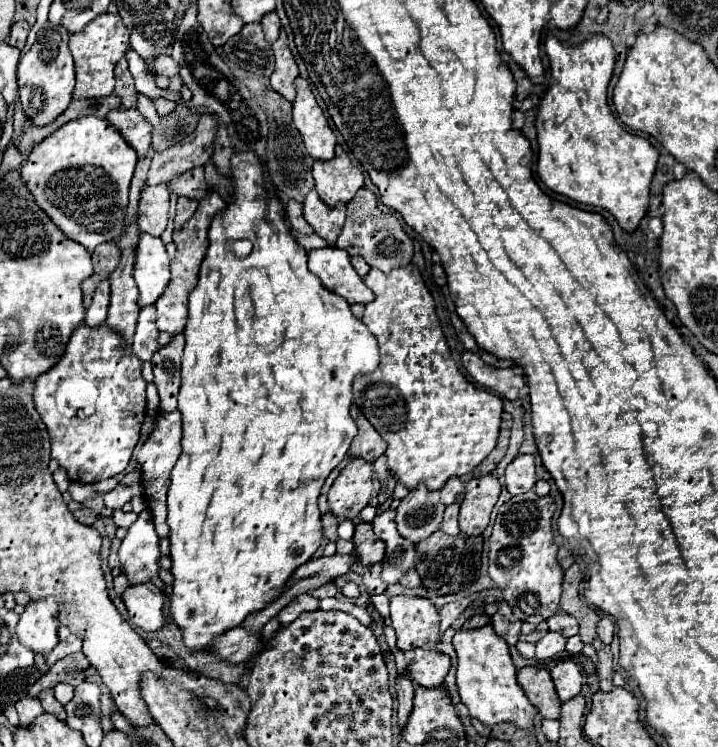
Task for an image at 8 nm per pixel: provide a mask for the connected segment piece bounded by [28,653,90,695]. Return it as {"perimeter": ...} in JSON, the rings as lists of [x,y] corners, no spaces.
{"perimeter":[[[74,653],[74,655],[68,655],[60,661],[56,661],[48,673],[44,673],[32,687],[30,687],[30,695],[38,695],[40,691],[48,689],[48,687],[54,687],[58,683],[68,683],[68,685],[80,685],[86,675],[84,671],[90,667],[90,661],[84,657],[84,653]]]}

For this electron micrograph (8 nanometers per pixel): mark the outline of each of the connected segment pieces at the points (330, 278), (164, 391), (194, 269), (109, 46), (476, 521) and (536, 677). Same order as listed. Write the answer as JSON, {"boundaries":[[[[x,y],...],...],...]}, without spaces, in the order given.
{"boundaries":[[[[324,247],[308,253],[308,269],[322,281],[322,285],[352,303],[370,303],[376,295],[366,287],[350,265],[348,253],[338,247]]],[[[176,335],[168,347],[162,347],[152,357],[154,385],[160,393],[160,411],[168,413],[176,409],[176,397],[180,389],[180,365],[184,351],[184,335]]],[[[210,191],[200,201],[196,213],[180,229],[174,231],[172,239],[174,239],[178,251],[176,251],[176,257],[170,265],[172,267],[172,281],[164,291],[164,297],[160,297],[156,301],[156,311],[158,311],[156,325],[158,325],[160,331],[166,331],[170,335],[184,333],[184,325],[186,325],[186,317],[188,317],[188,295],[196,287],[196,277],[200,273],[200,263],[202,263],[202,259],[206,255],[206,249],[208,249],[208,227],[210,227],[212,219],[216,217],[216,213],[224,211],[224,207],[226,207],[224,199],[216,191]]],[[[104,13],[96,17],[90,25],[86,25],[76,35],[70,35],[70,53],[76,65],[76,89],[74,99],[92,99],[92,97],[108,97],[114,91],[114,65],[124,57],[128,49],[130,33],[124,27],[118,13]]],[[[484,475],[480,479],[470,479],[466,483],[466,495],[460,507],[460,529],[466,535],[480,535],[488,521],[490,513],[500,497],[502,485],[496,475]]],[[[524,667],[518,671],[518,683],[544,719],[560,719],[562,701],[560,697],[556,697],[552,677],[546,669]]]]}

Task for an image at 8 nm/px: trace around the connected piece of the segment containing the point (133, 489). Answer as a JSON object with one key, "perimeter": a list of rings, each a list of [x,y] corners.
{"perimeter":[[[136,481],[132,485],[120,485],[118,483],[112,491],[108,491],[108,493],[102,495],[106,507],[110,509],[122,509],[134,497],[142,497],[142,483],[140,481]]]}

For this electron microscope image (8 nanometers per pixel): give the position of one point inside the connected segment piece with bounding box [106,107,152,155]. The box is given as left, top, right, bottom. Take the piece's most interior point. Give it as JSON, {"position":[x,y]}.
{"position":[129,122]}

